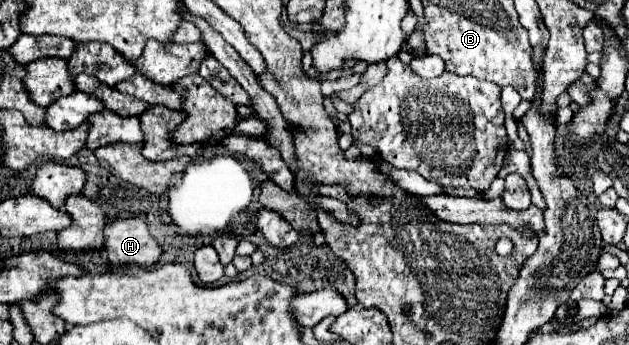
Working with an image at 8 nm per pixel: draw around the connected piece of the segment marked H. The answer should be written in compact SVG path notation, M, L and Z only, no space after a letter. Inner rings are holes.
M135 217L107 223L105 249L115 267L151 267L163 251L147 225Z

